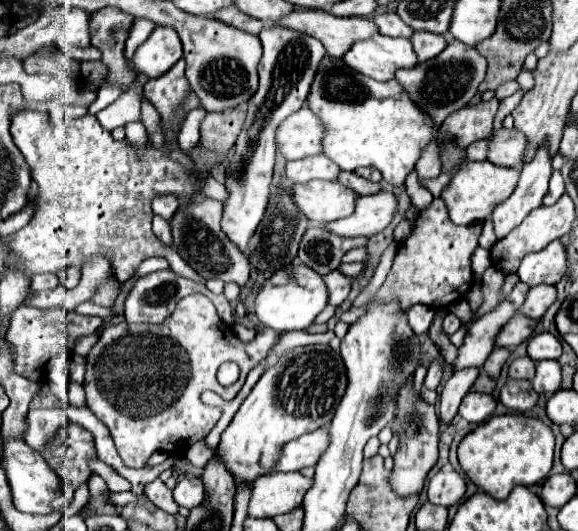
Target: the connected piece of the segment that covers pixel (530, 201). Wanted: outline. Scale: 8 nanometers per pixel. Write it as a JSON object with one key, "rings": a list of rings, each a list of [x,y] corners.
{"rings":[[[544,140],[536,148],[536,154],[530,160],[530,164],[524,164],[514,194],[504,204],[500,204],[492,214],[494,232],[498,240],[510,234],[534,208],[542,206],[542,198],[548,192],[550,174],[552,174],[552,158],[548,142]]]}

